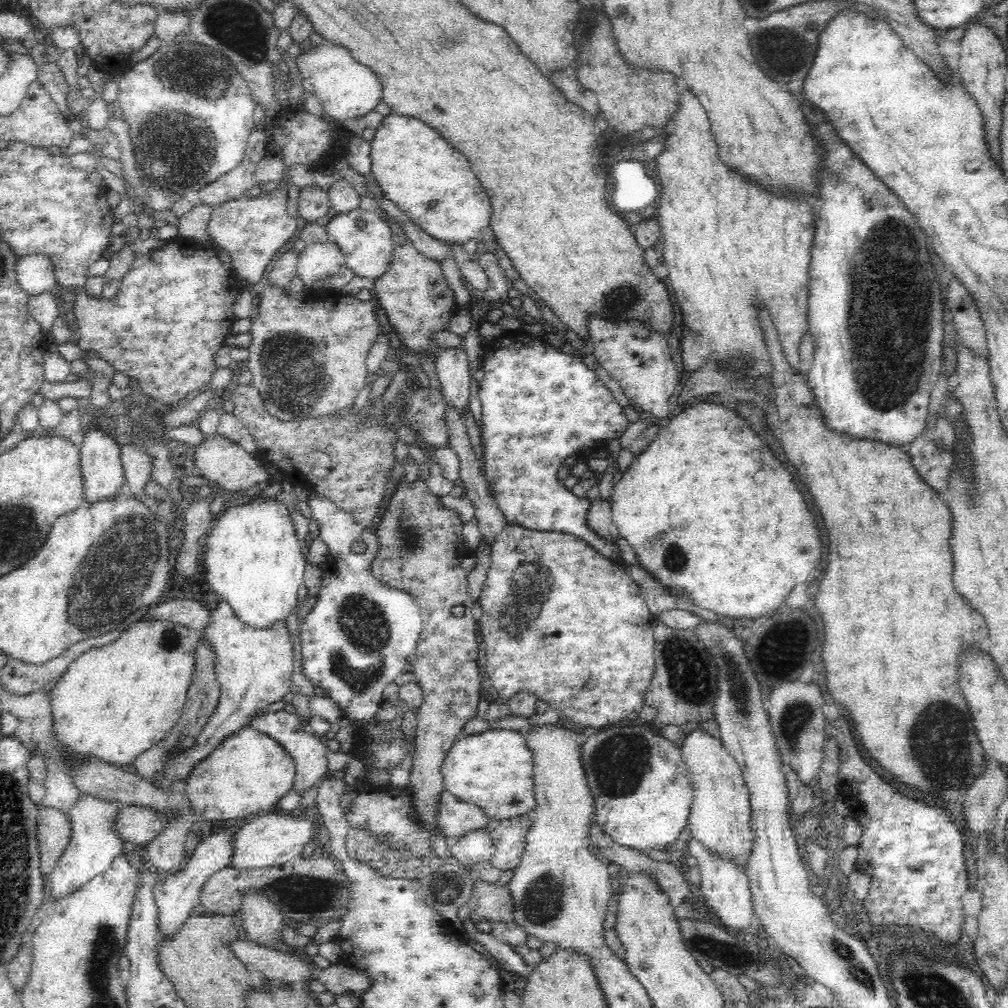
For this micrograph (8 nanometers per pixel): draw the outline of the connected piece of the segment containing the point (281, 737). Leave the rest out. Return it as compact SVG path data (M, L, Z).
M290 708L282 711L262 712L262 714L252 718L250 726L256 731L271 736L294 758L297 765L297 774L293 789L296 790L298 795L302 795L306 790L312 788L316 781L328 772L326 753L329 750L319 740L318 736L308 729L300 716L291 711Z

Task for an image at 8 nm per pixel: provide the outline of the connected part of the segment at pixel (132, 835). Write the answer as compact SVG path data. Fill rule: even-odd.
M124 805L116 818L116 829L128 847L148 844L166 830L167 811L150 806Z

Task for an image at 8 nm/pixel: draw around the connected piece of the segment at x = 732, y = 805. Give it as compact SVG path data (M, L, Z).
M699 727L682 740L681 758L691 773L693 784L693 802L688 820L692 836L708 848L736 858L746 868L747 850L751 845L748 825L750 794L739 765L726 751L721 740Z

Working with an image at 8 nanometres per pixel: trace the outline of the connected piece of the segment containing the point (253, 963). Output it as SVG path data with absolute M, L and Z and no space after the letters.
M245 936L239 937L232 949L253 976L295 986L309 985L312 982L310 964L298 956L260 946Z

